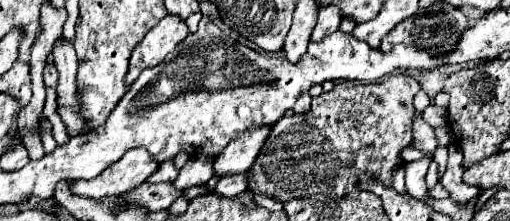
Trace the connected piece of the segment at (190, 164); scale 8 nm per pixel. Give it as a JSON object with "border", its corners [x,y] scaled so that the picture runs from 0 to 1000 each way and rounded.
{"border":[[[398,701],[375,710],[351,774],[351,801],[339,819],[351,855],[382,846],[382,837],[402,837],[414,801],[422,792],[418,774],[418,719],[402,719]]]}

